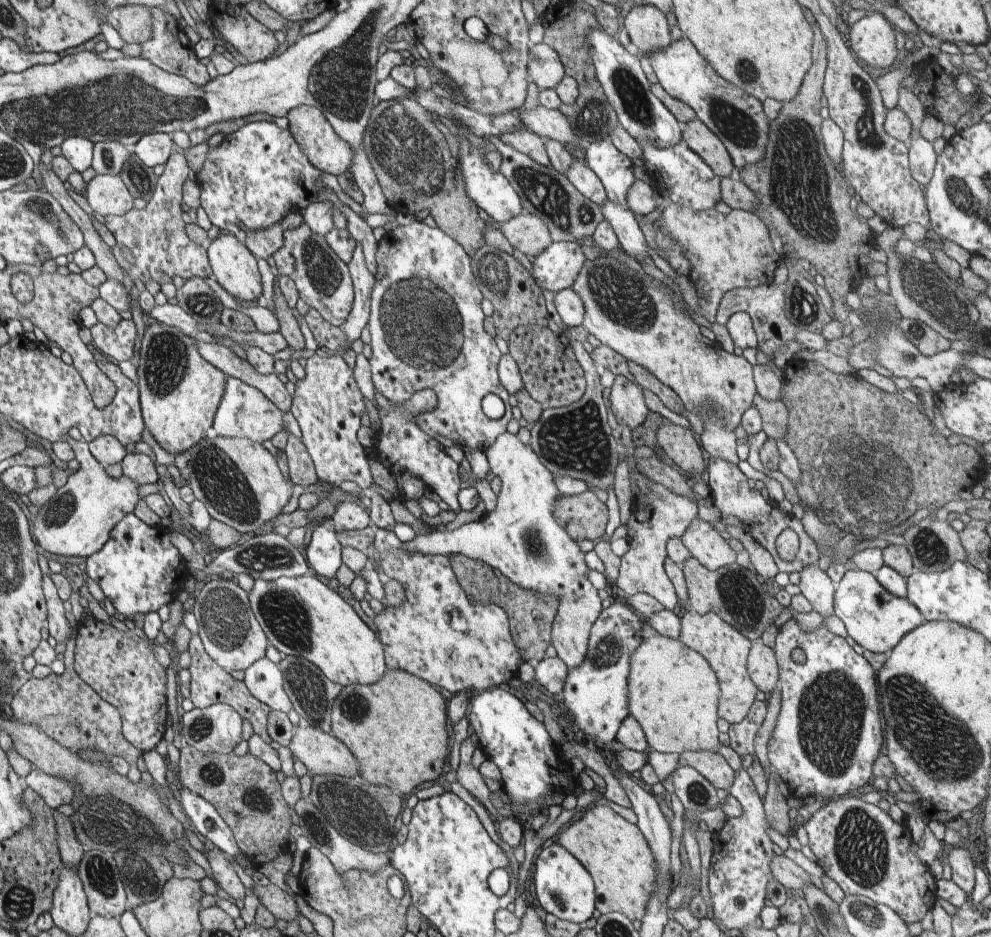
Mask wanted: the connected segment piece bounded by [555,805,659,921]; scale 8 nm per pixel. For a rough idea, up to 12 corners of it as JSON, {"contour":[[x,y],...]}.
{"contour":[[590,805],[555,836],[595,908],[642,920],[659,866],[636,824]]}

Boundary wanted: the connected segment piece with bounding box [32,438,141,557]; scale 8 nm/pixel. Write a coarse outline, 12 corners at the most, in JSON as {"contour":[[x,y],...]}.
{"contour":[[68,440],[80,468],[32,515],[58,556],[94,555],[140,500],[90,444]]}

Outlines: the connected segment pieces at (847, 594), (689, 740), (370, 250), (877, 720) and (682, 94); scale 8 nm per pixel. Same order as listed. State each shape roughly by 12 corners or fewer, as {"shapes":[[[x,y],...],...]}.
{"shapes":[[[849,567],[836,618],[865,650],[888,653],[924,622],[907,599]],[[678,639],[631,656],[629,714],[659,753],[720,742],[719,680]],[[328,188],[326,198],[348,216],[348,231],[361,244],[366,267],[377,272],[379,242],[362,216]],[[824,623],[773,651],[767,752],[791,794],[829,801],[884,753],[878,672]],[[686,38],[646,57],[670,96],[721,141],[735,171],[764,158],[761,100]]]}

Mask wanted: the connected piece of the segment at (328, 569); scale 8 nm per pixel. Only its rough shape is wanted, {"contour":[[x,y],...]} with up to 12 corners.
{"contour":[[330,517],[306,547],[312,574],[332,578],[340,568],[340,542]]}

